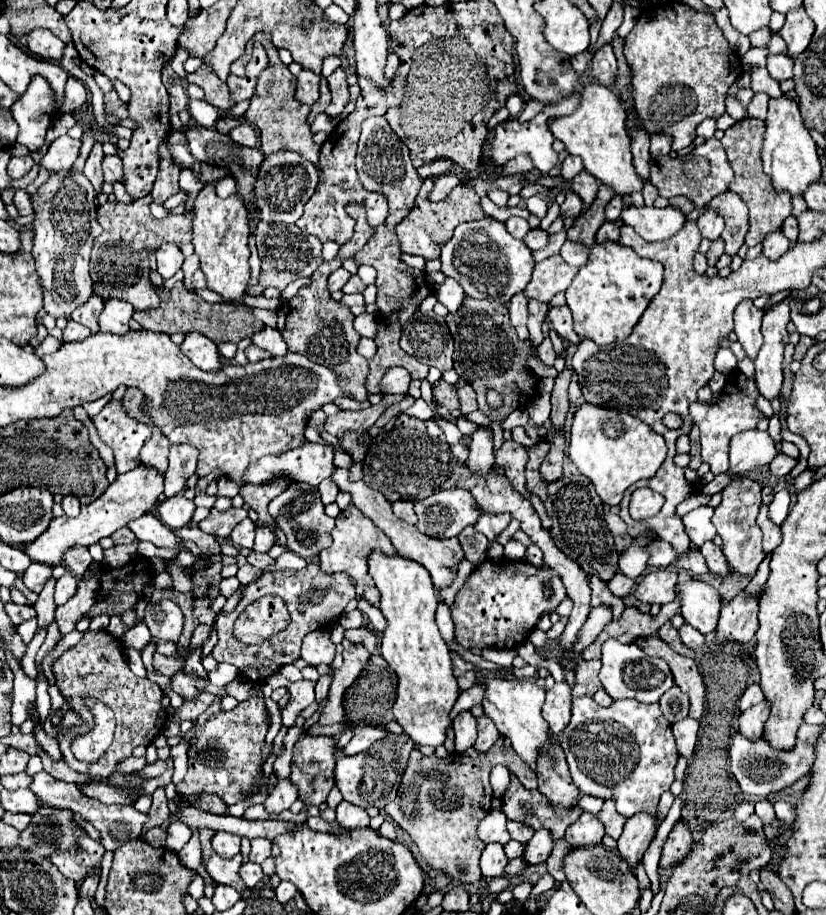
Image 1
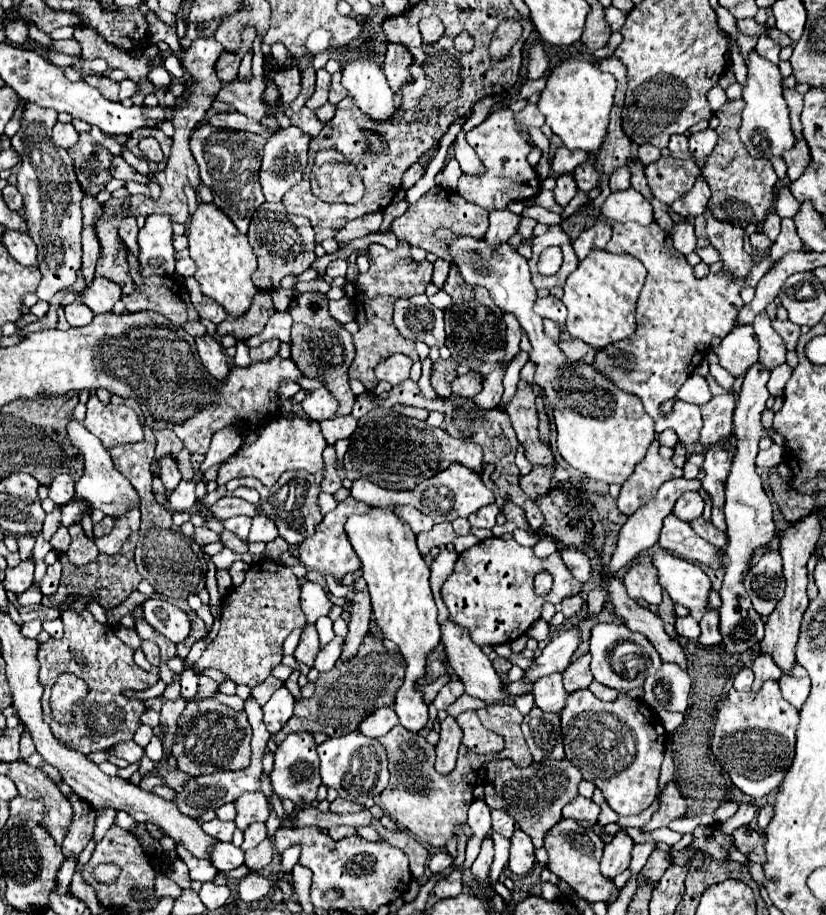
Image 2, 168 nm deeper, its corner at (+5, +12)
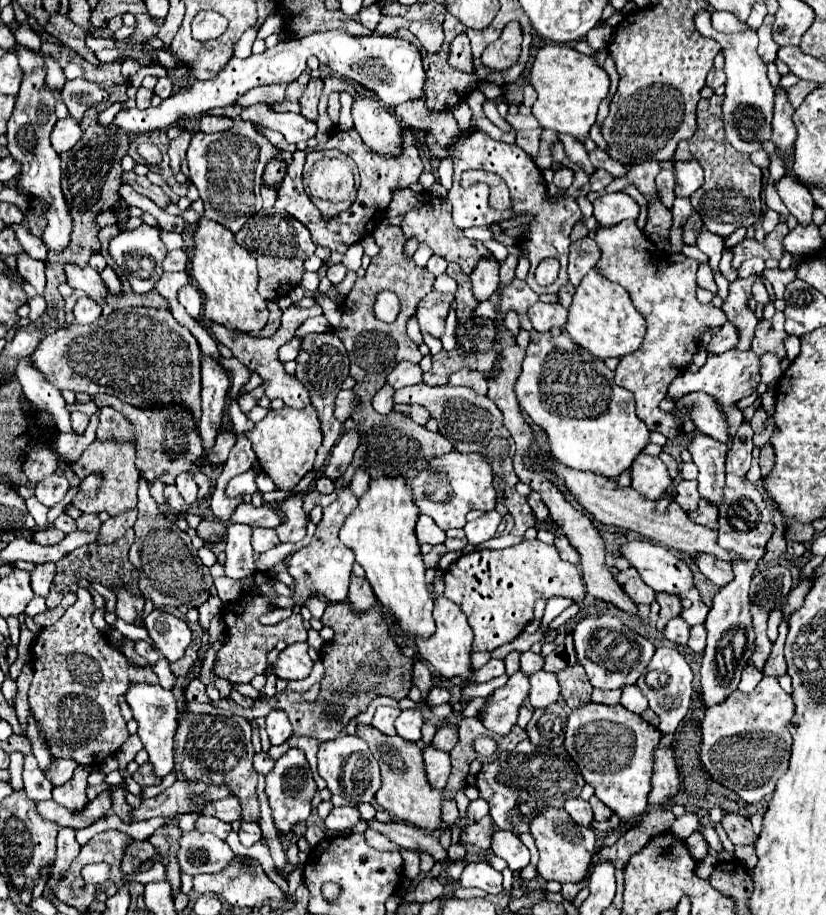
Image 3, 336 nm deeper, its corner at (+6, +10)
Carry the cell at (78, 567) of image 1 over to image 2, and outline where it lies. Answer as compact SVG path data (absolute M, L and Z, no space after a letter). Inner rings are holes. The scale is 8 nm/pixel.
M59 526L59 530L53 534L53 538L51 538L51 546L53 546L53 550L57 550L57 552L67 552L69 550L69 544L71 544L71 536L69 536L69 530L65 528L65 526Z

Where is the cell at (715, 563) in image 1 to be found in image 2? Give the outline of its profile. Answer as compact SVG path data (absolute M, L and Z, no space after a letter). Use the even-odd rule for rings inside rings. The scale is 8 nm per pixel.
M697 518L697 520L691 522L691 526L693 526L693 530L695 530L705 542L715 544L715 548L723 548L723 546L725 546L725 534L719 532L711 522L707 522L707 520L703 520L703 518Z

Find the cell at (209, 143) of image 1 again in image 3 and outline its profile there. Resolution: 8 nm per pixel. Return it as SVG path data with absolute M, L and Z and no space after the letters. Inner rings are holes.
M246 122L246 130L238 130L238 134L198 132L190 142L186 158L190 180L204 202L204 216L226 226L230 232L238 232L252 214L262 210L262 172L276 152L278 150L262 134L258 134L250 122Z

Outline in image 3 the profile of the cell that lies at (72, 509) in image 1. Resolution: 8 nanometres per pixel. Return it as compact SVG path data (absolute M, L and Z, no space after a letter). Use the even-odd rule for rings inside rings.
M52 474L48 478L42 478L34 486L34 498L48 508L58 504L66 496L66 492L68 492L68 480L60 474Z

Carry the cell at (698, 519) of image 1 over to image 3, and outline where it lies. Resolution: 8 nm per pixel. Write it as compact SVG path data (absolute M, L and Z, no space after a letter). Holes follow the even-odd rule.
M680 480L676 486L676 502L688 512L696 510L700 494L698 494L698 482L696 480Z

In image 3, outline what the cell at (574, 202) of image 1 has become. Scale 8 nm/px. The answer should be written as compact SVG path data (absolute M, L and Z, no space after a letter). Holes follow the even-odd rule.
M558 168L556 174L554 174L554 184L556 184L558 188L562 188L562 190L570 188L572 180L574 180L574 172L572 172L570 168Z

